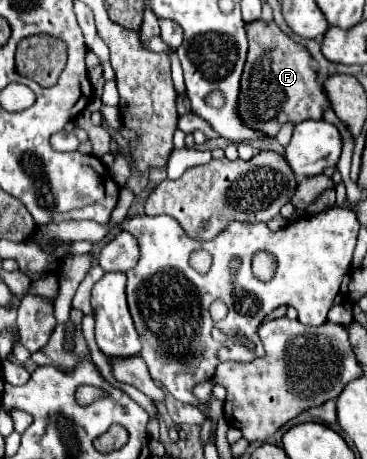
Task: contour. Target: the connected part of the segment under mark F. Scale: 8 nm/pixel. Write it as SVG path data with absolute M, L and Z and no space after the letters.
M248 23L246 35L250 49L240 81L240 115L246 117L248 125L276 137L286 121L300 123L304 119L322 119L322 109L328 107L328 99L316 83L316 71L310 67L310 53L284 35L276 23Z

